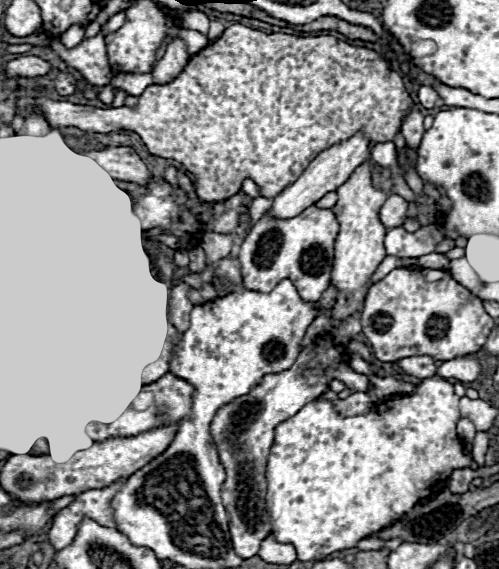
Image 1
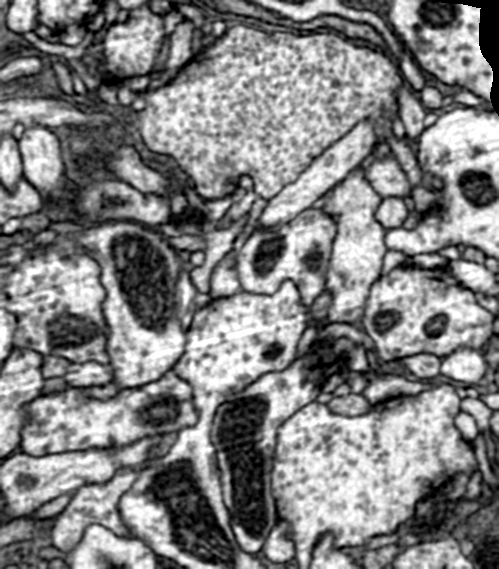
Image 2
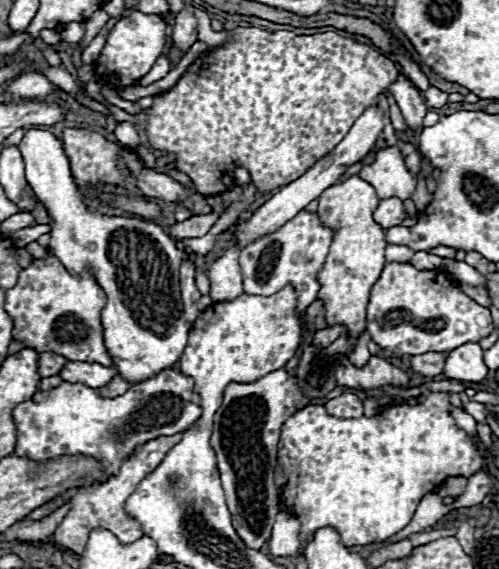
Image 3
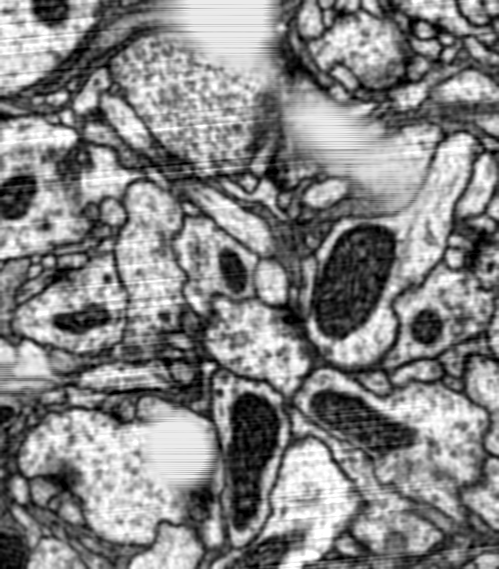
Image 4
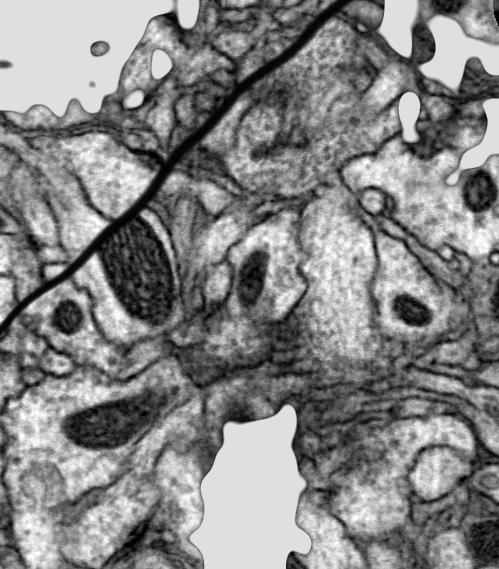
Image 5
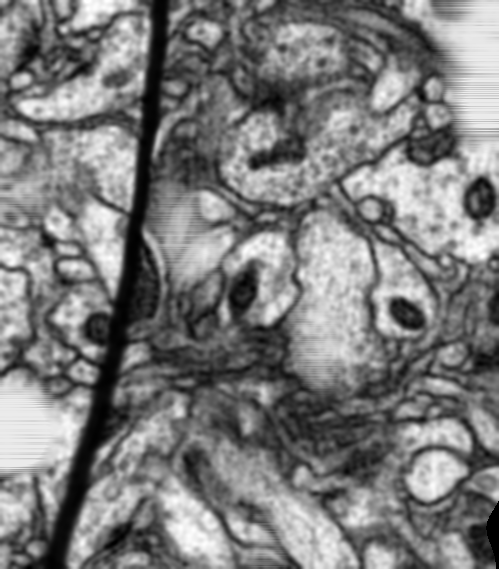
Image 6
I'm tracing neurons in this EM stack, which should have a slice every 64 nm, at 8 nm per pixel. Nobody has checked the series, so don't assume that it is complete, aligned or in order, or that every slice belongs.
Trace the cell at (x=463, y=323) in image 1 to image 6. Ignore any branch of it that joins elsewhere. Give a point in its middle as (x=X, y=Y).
(x=404, y=307)

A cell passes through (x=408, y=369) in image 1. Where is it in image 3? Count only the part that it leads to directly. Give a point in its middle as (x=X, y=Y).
(x=431, y=365)

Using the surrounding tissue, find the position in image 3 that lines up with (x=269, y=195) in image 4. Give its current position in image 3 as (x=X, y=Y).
(x=229, y=195)

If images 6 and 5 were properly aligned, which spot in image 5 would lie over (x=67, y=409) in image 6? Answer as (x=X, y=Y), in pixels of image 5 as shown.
(x=36, y=399)

